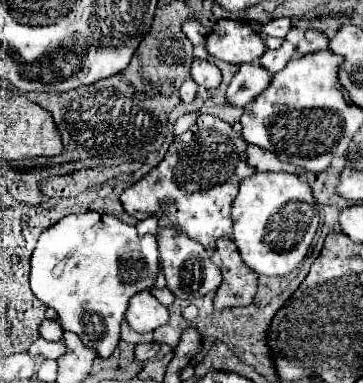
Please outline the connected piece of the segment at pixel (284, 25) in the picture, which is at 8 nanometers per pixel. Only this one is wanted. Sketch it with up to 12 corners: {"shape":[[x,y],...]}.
{"shape":[[275,18],[261,26],[265,36],[285,38],[293,28],[291,18]]}

